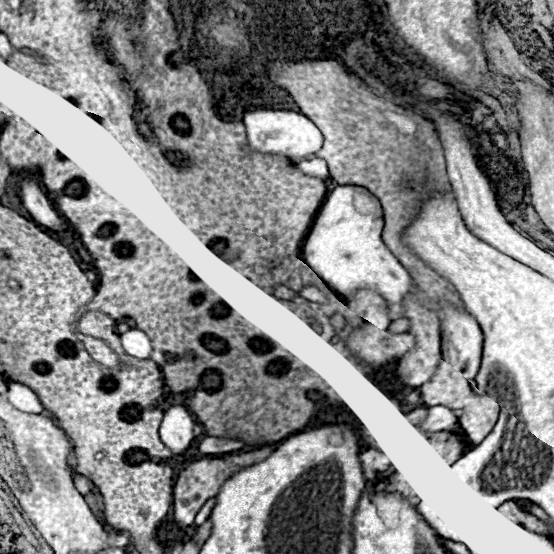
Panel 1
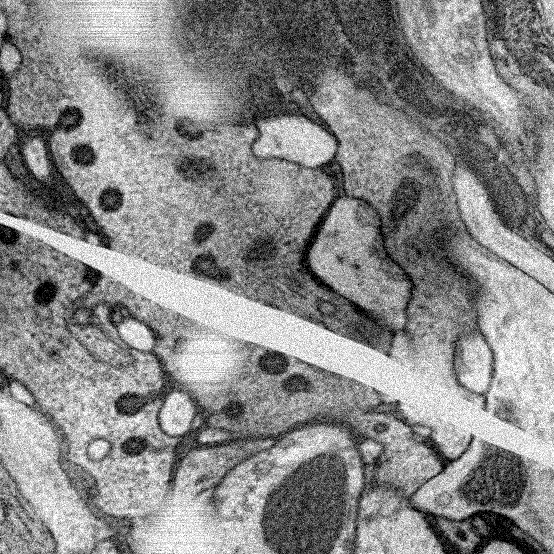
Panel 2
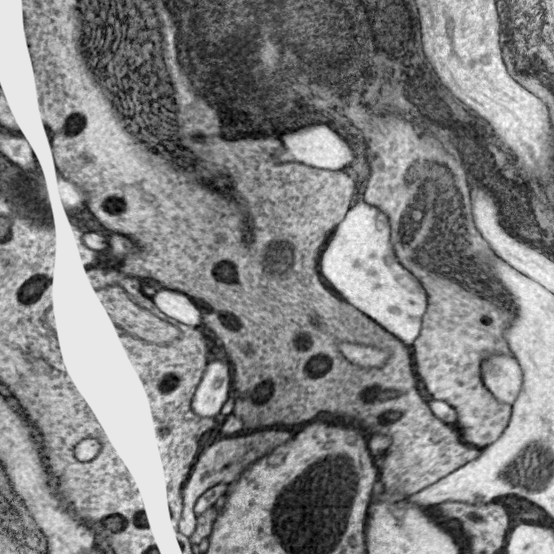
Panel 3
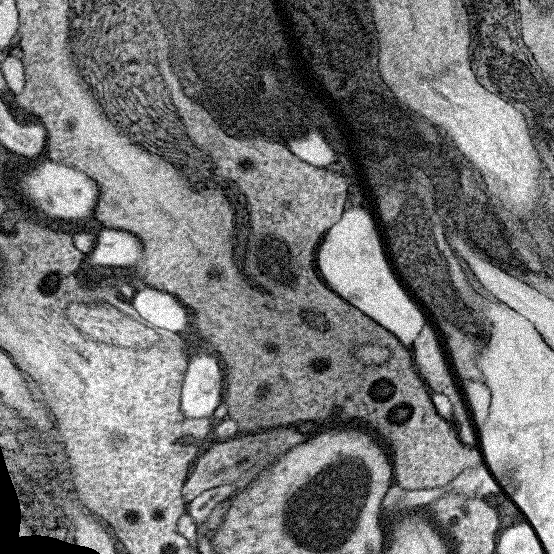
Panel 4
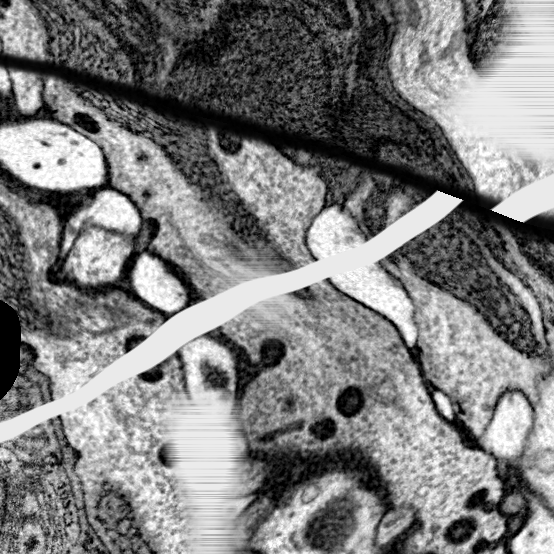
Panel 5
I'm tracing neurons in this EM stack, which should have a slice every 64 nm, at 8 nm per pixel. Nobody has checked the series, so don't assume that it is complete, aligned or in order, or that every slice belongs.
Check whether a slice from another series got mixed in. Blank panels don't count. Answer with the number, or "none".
none

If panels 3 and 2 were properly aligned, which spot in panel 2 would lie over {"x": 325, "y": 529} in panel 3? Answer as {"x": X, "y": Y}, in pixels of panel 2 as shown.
{"x": 320, "y": 533}

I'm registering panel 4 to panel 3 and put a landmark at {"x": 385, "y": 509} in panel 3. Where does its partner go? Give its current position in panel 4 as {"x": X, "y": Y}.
{"x": 396, "y": 503}

